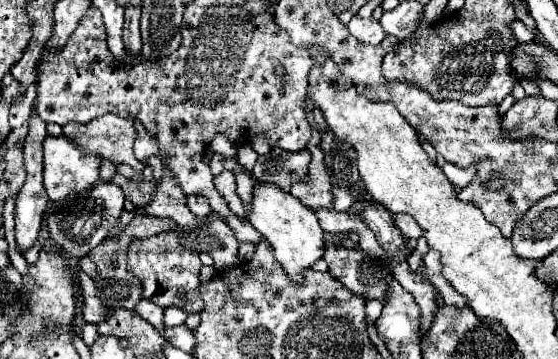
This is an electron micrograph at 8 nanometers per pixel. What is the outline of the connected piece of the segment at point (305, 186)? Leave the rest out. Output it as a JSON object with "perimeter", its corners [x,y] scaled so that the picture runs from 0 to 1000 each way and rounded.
{"perimeter":[[[550,306],[550,329],[554,329],[554,345],[561,357],[557,390],[550,396],[550,418],[561,435],[557,451],[554,451],[554,496],[557,501],[548,510],[525,513],[520,540],[525,540],[529,552],[536,552],[554,579],[593,579],[597,574],[593,501],[590,501],[590,485],[582,474],[582,457],[579,457],[579,423],[572,412],[575,373],[572,373],[572,357],[568,357],[568,345],[561,334],[557,306]]]}

